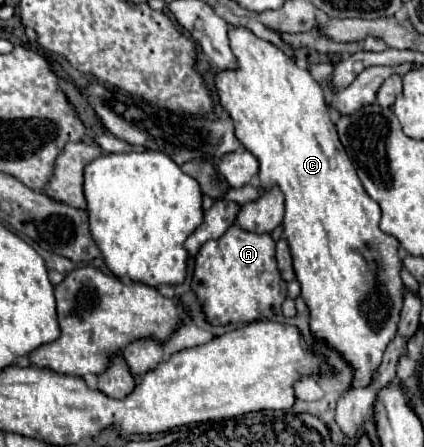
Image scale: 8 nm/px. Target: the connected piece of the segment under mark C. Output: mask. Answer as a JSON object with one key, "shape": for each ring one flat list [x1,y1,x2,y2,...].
{"shape":[[236,27,230,31,230,47,232,53,238,59,238,69,236,71,218,71,216,75,216,89,218,89,218,97,222,107,230,113,230,117,234,119,234,127,236,127,236,137,240,139,240,143,256,155,256,159,260,161,260,185,262,189,270,189,270,185,278,185,284,193,286,199,286,213,284,213,284,237,290,245,292,251,292,259,294,259,294,271,296,271,296,279,302,287,302,299,308,305,310,311,310,331,312,337,316,341,324,341,324,345,328,345,330,349,338,351,342,355,342,359,354,369,354,379,350,383,350,389,354,387,368,387,372,383,372,373,380,367,382,363,382,355,388,347,388,343,396,337,398,331,398,321,400,321,400,309,402,309,402,293,404,293,404,283,400,279,400,269,402,269,402,261,398,257,398,241,386,233,380,231,378,223,380,223,380,207,378,203,364,191,362,181,358,179,358,175,354,173,354,167,350,165,350,159,346,155,346,151,342,149,342,143,338,141,338,133,334,129,334,123,328,115,328,107,324,103,324,93,322,87,312,79,312,75,308,73,308,69,298,69,298,65,284,53,280,53,272,43,258,39,252,31,248,31,246,27]]}

